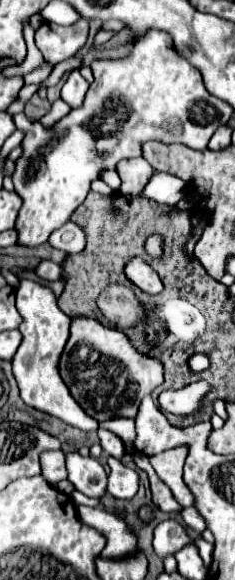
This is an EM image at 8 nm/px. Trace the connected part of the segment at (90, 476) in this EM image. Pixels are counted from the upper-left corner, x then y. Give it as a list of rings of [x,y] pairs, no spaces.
[[[69,451],[65,457],[69,481],[75,485],[75,489],[89,497],[103,497],[107,487],[107,473],[101,463],[93,457],[83,457],[77,451]]]

